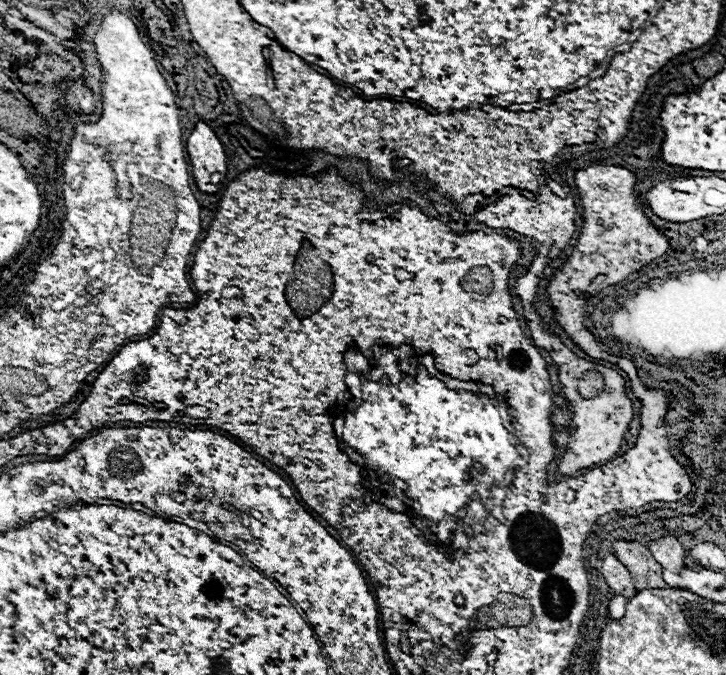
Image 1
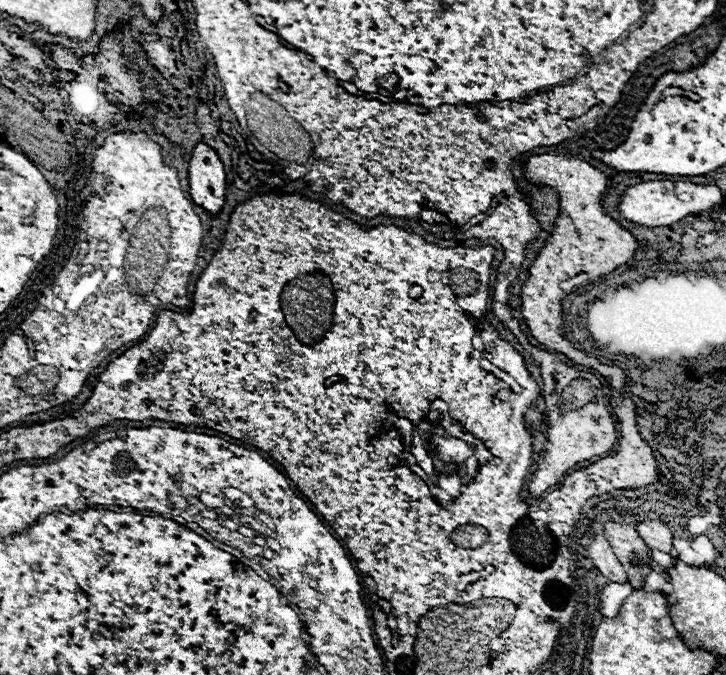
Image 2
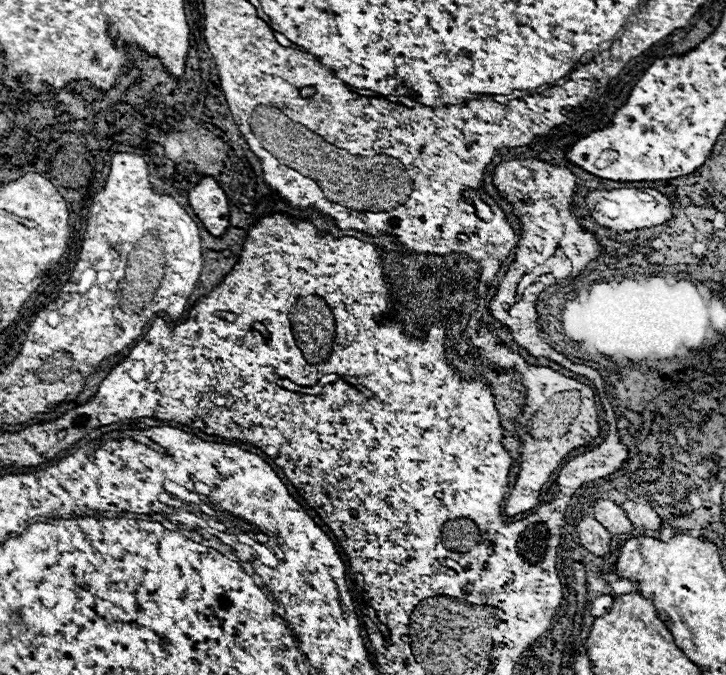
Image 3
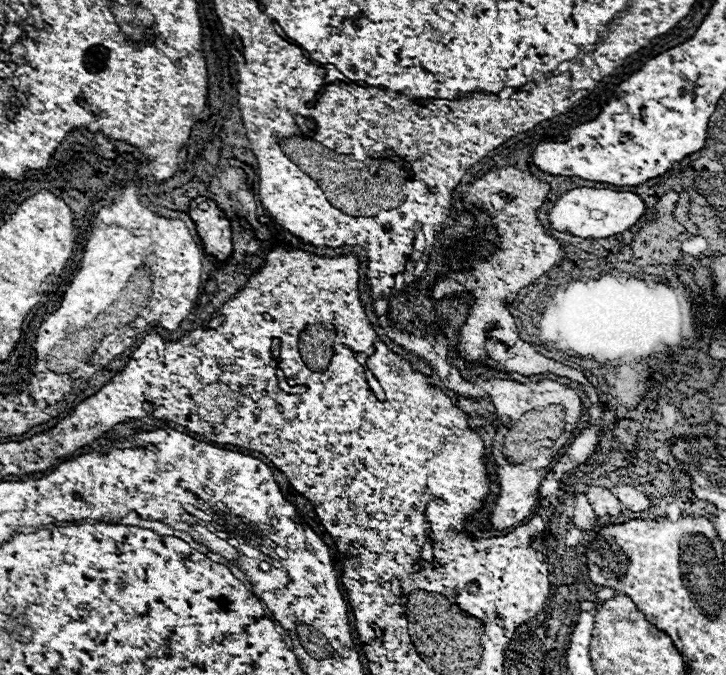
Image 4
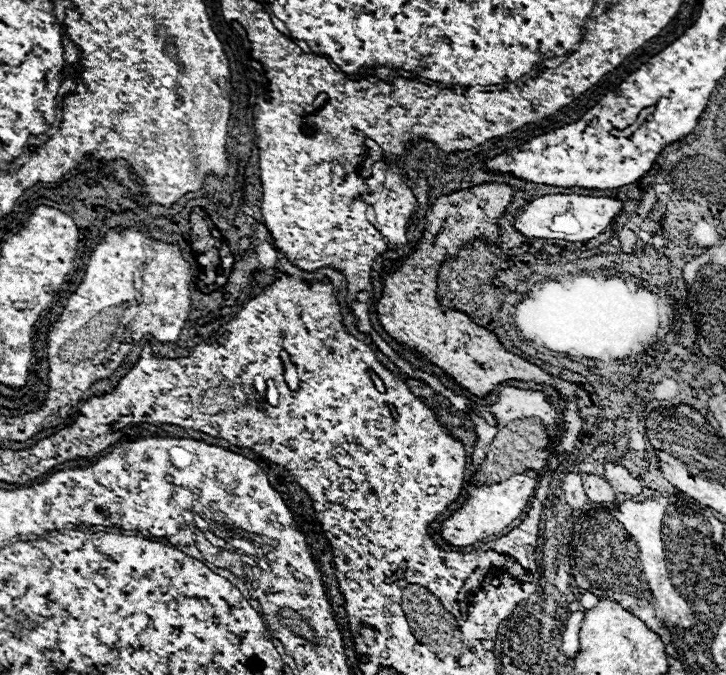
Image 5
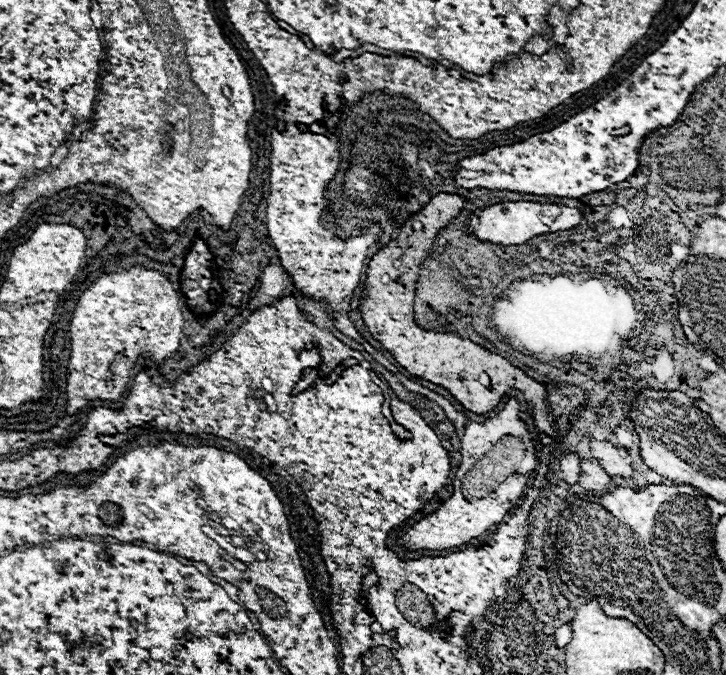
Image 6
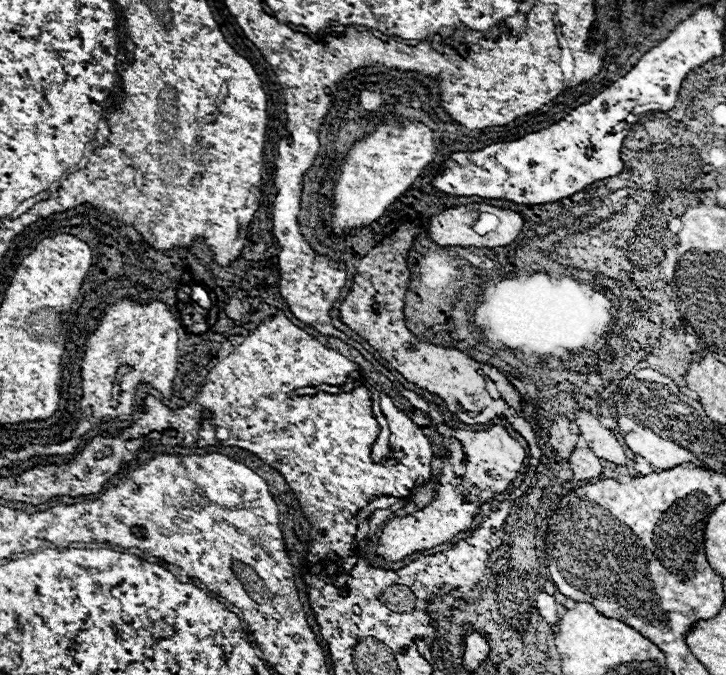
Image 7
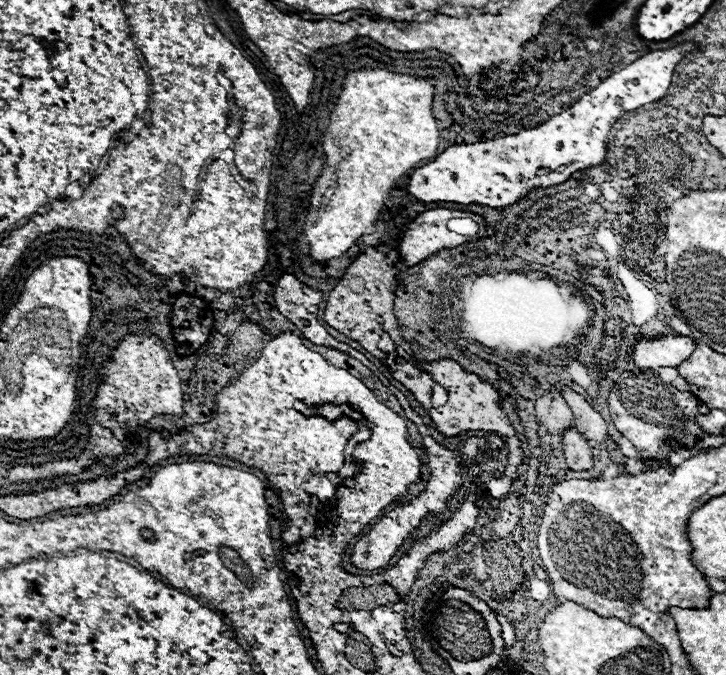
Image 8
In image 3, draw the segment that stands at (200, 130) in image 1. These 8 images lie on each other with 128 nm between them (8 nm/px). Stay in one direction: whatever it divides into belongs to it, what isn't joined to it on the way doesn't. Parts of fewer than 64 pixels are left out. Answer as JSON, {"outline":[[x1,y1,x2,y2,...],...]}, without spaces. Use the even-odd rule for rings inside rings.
{"outline":[[202,176,188,192,188,204,202,220,204,228,214,236,222,236,228,228,228,196,214,176]]}

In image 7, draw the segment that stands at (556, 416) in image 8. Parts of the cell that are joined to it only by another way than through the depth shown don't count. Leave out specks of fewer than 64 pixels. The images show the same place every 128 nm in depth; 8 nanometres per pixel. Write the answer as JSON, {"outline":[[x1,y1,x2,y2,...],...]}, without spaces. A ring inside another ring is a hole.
{"outline":[[558,416,558,418,554,420,554,424,552,424,552,428,550,428,550,442,552,442,552,446,556,448,558,456,568,462,570,454,574,452,574,448,576,448,576,444,578,444,578,434,574,434,574,432,570,430,570,420,566,420,566,418,562,418,562,416]]}

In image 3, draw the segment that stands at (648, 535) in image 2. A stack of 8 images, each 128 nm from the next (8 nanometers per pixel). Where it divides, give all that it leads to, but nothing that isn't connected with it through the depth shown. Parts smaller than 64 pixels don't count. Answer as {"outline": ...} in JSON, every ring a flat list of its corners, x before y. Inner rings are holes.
{"outline":[[626,500,622,504,626,516,630,518,630,522,644,532,660,532,660,518,656,516,656,512,648,506,648,504,636,504,632,500]]}

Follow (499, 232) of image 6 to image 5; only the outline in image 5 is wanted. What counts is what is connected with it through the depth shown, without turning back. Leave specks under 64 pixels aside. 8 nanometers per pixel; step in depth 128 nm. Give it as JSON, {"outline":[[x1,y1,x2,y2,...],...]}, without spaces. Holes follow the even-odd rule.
{"outline":[[548,194,532,200,518,212,516,228,534,238,560,238,568,242,586,242,602,234,614,218,624,210,624,202,614,196,584,196,584,194]]}

